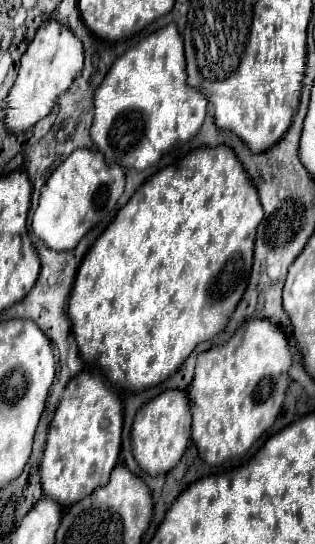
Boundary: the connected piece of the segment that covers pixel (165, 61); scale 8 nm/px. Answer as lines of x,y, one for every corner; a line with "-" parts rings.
174,22
156,30
140,44
130,48
126,54
122,54
112,64
112,68
108,70
106,78
102,80
102,84
94,94
94,124
90,128
94,146
110,162
120,164
122,168
146,170
148,166
156,164
162,158
162,152
166,152
170,146
194,138
204,122
208,100
196,88
188,86
186,76
188,74
184,60
184,42

